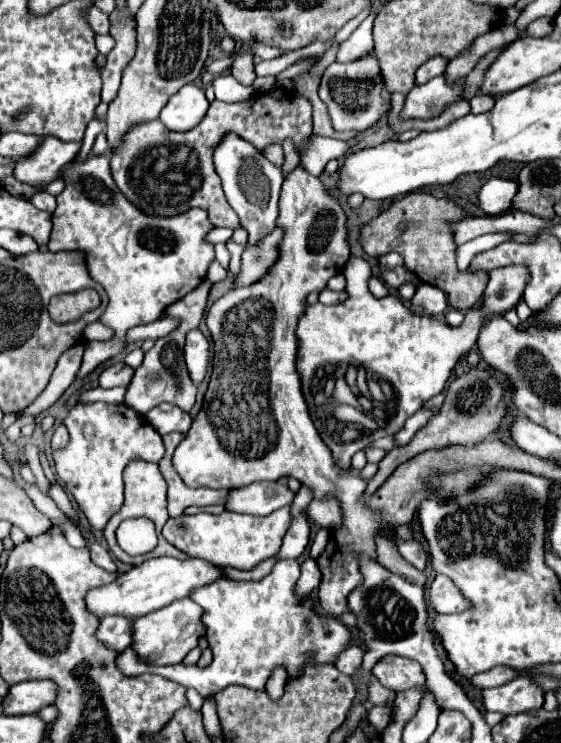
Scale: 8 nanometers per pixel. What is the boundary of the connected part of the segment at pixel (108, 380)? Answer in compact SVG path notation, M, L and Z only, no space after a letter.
M114 362L100 374L100 386L102 388L114 388L114 386L128 386L134 370L126 366L124 362Z

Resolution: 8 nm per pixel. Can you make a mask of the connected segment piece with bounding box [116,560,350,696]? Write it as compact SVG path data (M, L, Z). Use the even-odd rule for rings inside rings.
M280 560L272 568L272 572L258 582L234 582L234 580L222 578L220 582L210 582L208 586L202 586L200 590L196 590L196 594L192 594L192 600L204 610L202 622L206 629L205 637L210 642L210 648L214 654L214 660L206 668L200 668L198 664L184 664L184 662L180 662L176 666L150 666L146 662L140 662L136 652L132 652L130 647L126 648L122 654L118 654L116 666L118 666L118 670L122 670L124 676L158 674L172 682L182 684L184 688L196 688L202 696L208 696L208 694L220 692L222 688L226 688L230 684L248 686L252 690L264 690L270 670L280 664L286 666L287 680L294 678L302 670L306 652L312 654L314 662L332 664L336 660L336 656L348 646L350 632L344 624L340 624L340 620L316 614L310 598L300 598L294 594L294 584L298 578L300 578L300 564L296 560Z

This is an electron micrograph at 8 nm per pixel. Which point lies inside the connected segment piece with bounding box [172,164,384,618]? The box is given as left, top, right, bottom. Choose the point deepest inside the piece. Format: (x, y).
(253, 425)

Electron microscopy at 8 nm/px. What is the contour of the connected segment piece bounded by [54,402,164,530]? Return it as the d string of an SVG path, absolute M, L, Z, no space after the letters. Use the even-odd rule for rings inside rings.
M76 404L68 412L64 424L70 432L70 442L54 450L56 474L78 502L90 526L94 530L104 530L108 520L124 504L124 468L132 460L160 462L164 456L162 436L142 414L136 414L136 410L126 404Z

